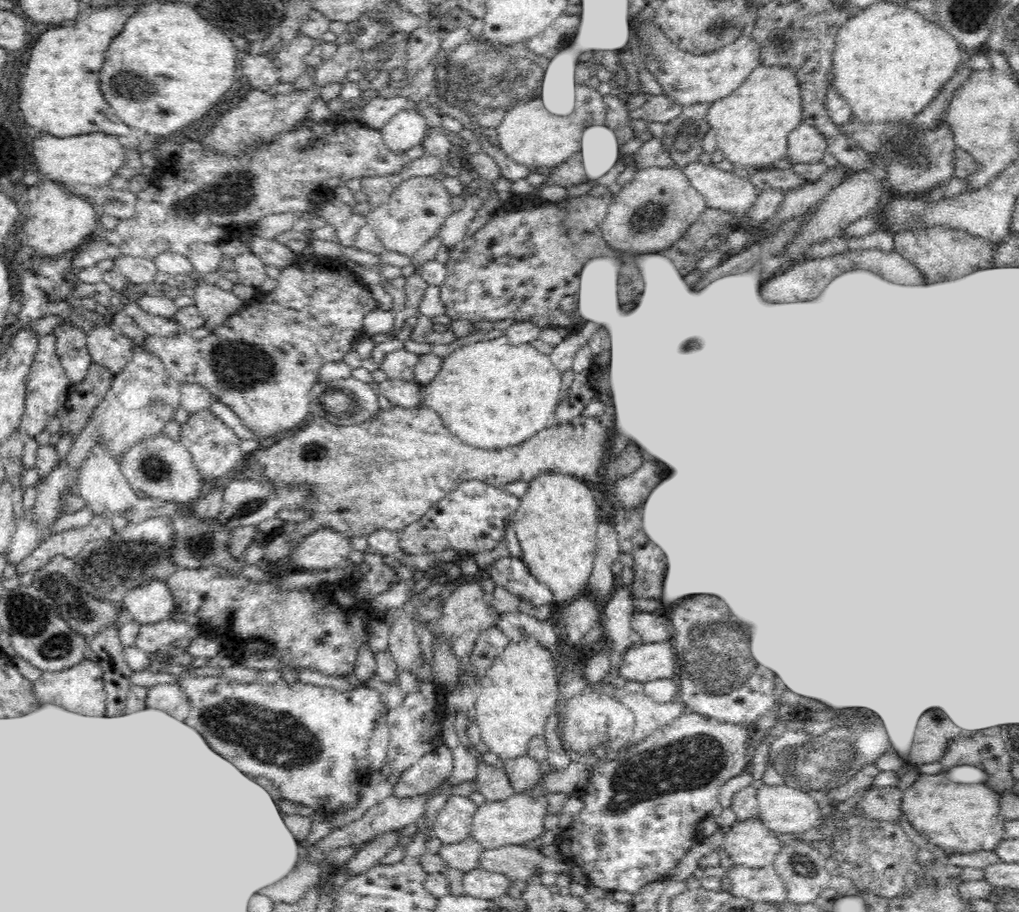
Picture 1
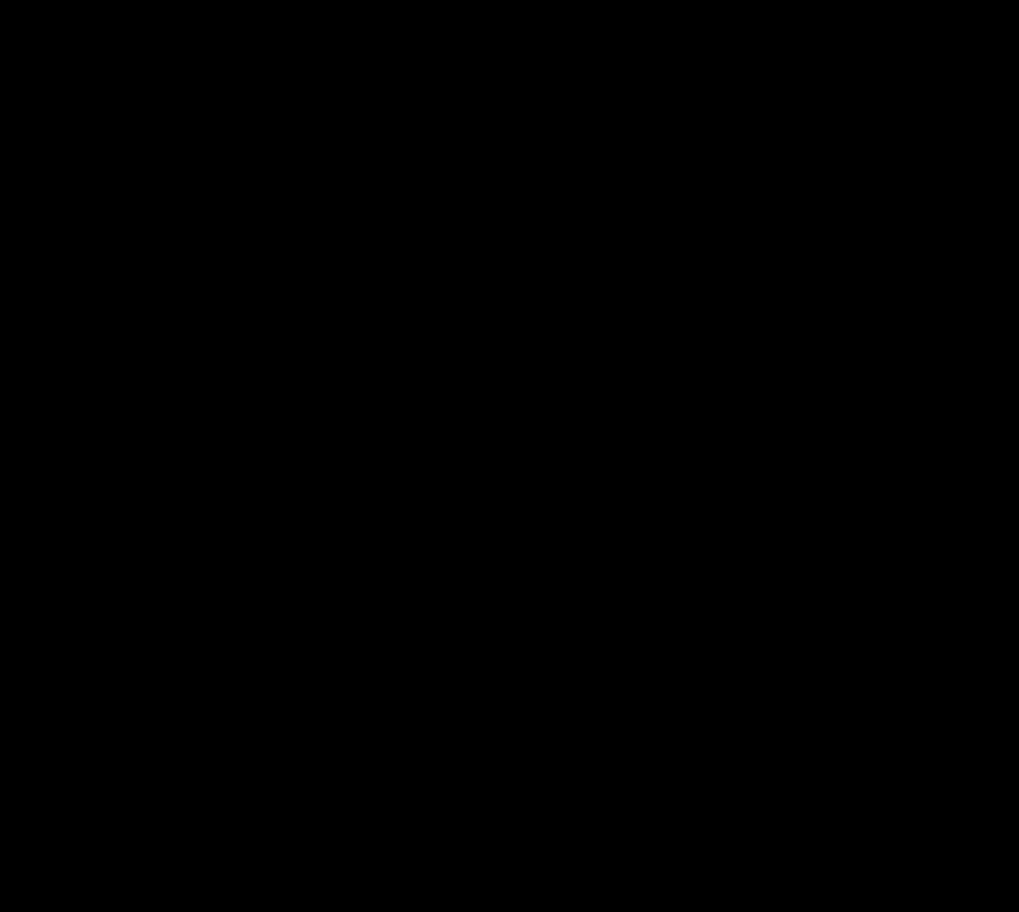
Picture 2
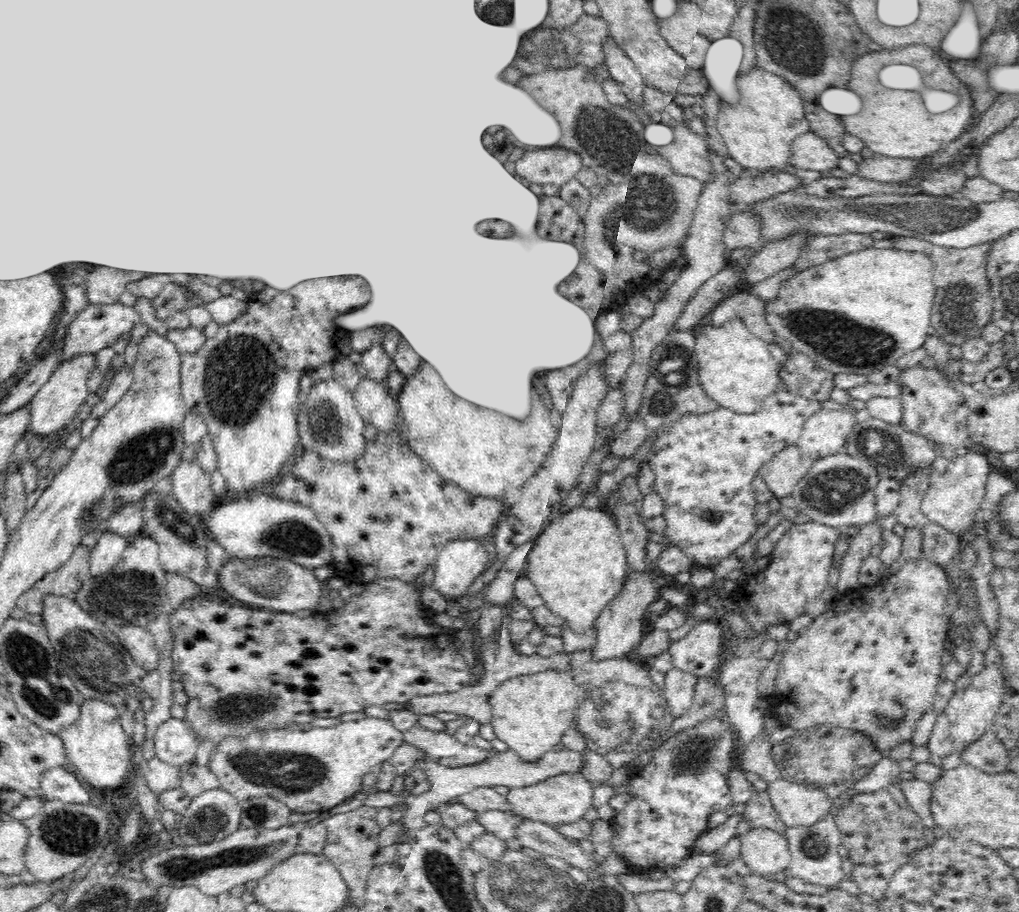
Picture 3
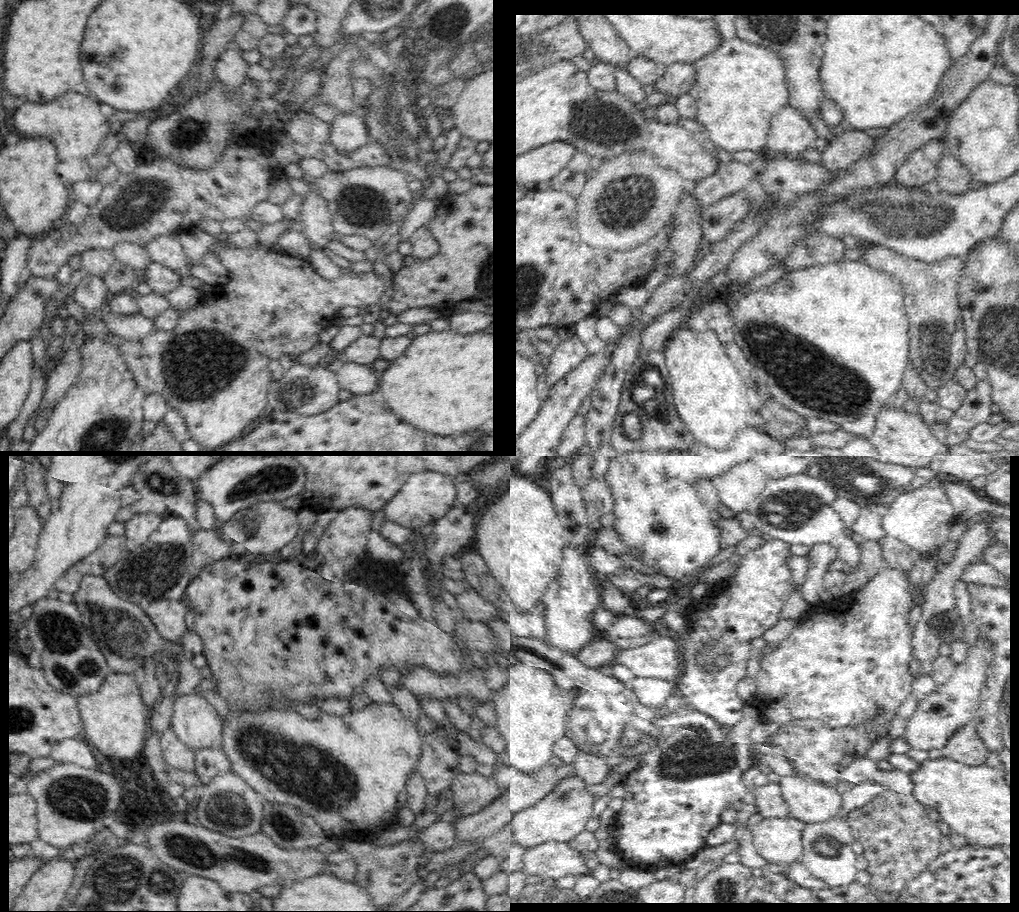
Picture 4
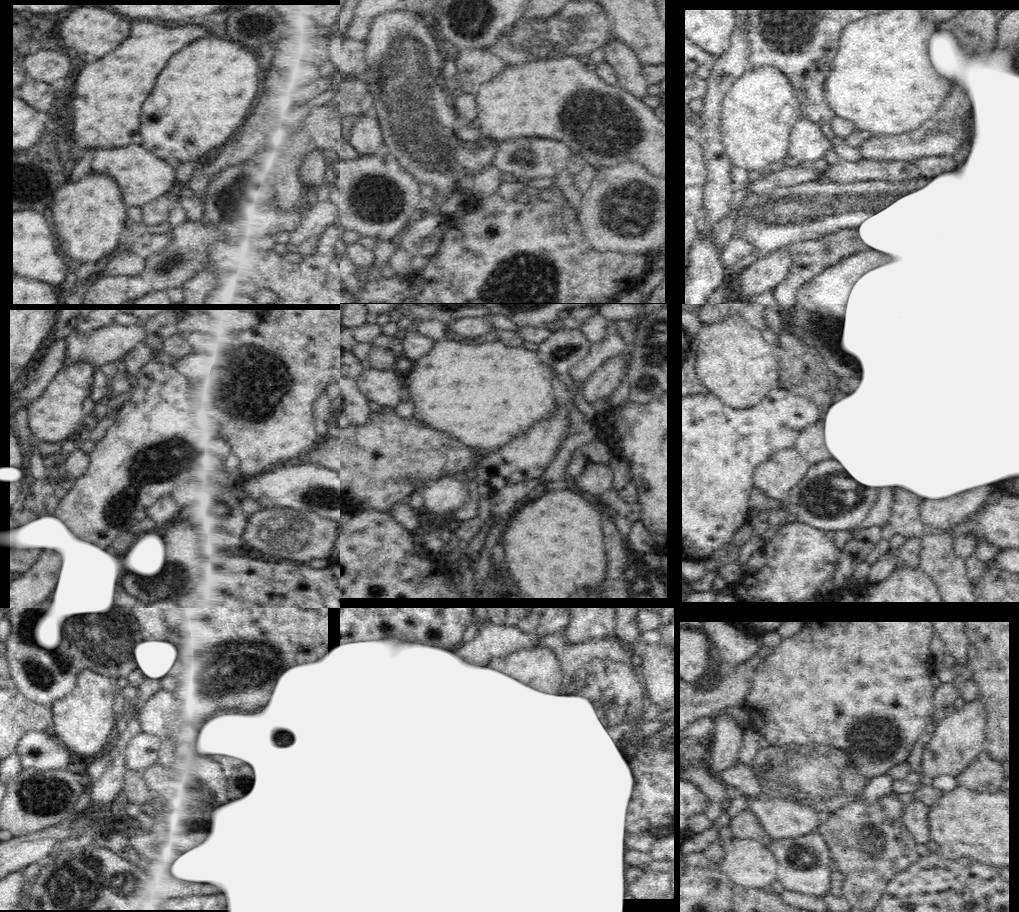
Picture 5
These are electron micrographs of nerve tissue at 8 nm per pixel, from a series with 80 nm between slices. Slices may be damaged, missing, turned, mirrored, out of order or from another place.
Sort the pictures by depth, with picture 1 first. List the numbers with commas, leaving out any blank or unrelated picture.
1, 4, 3, 5

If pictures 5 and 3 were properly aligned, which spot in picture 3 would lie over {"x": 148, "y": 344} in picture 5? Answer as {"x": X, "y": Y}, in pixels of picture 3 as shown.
{"x": 155, "y": 324}

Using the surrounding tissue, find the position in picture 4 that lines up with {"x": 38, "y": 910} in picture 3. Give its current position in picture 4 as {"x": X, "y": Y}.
{"x": 50, "y": 874}

